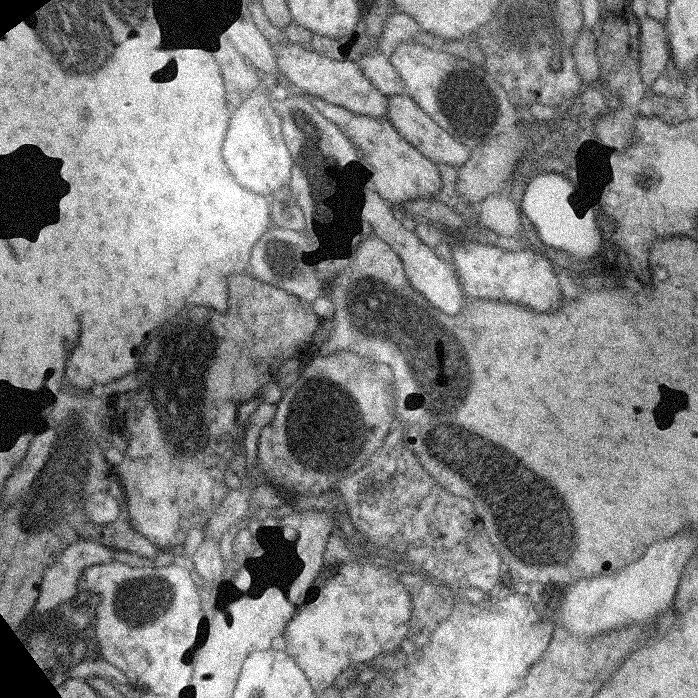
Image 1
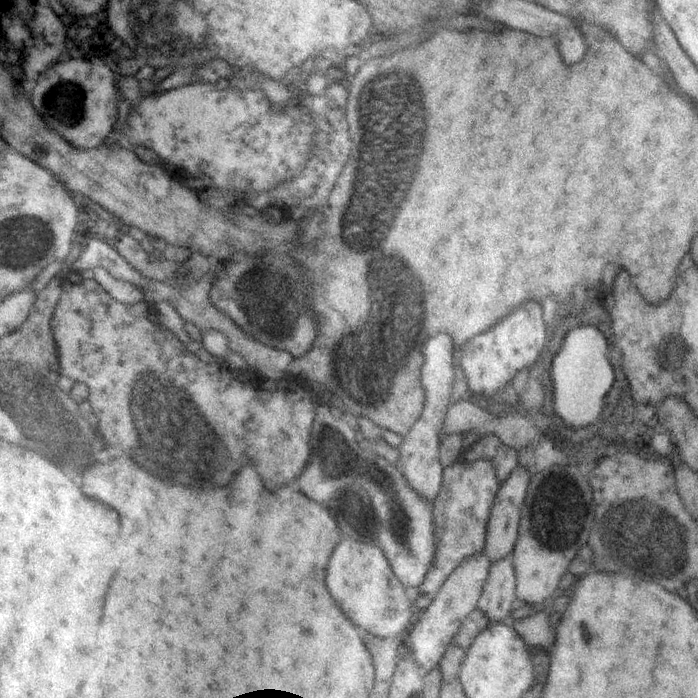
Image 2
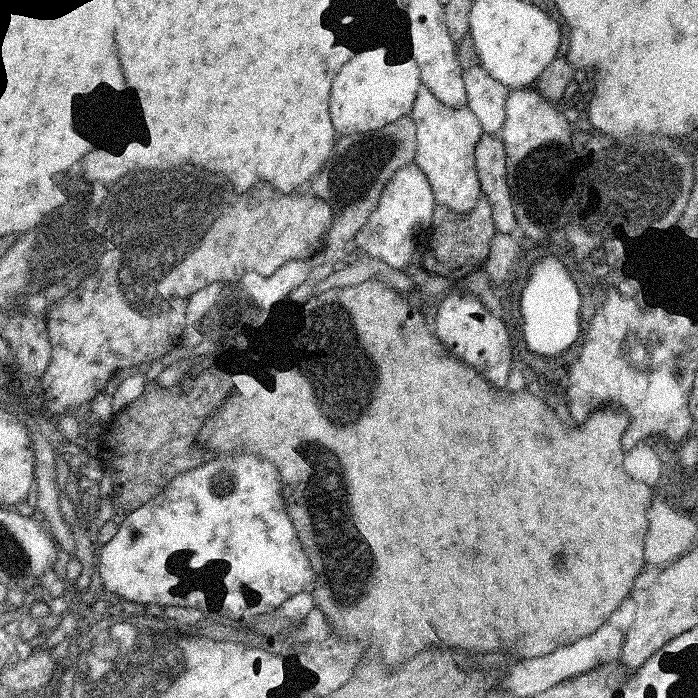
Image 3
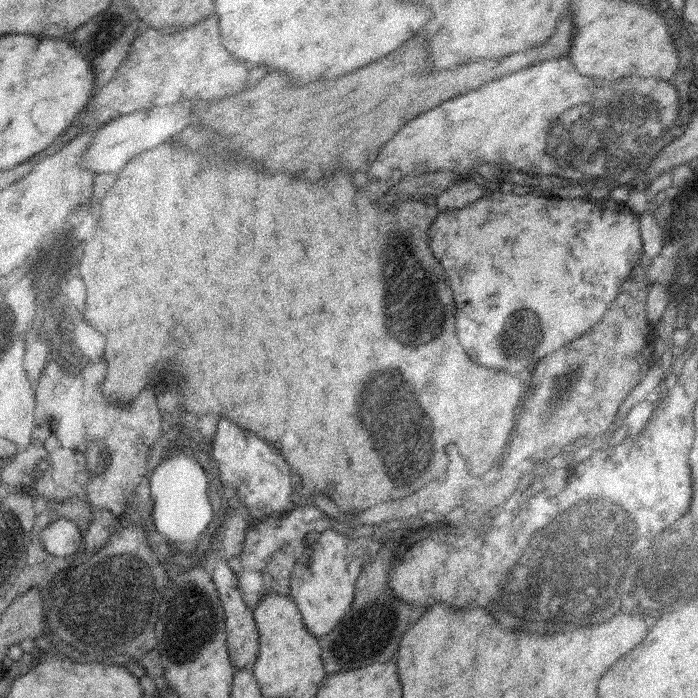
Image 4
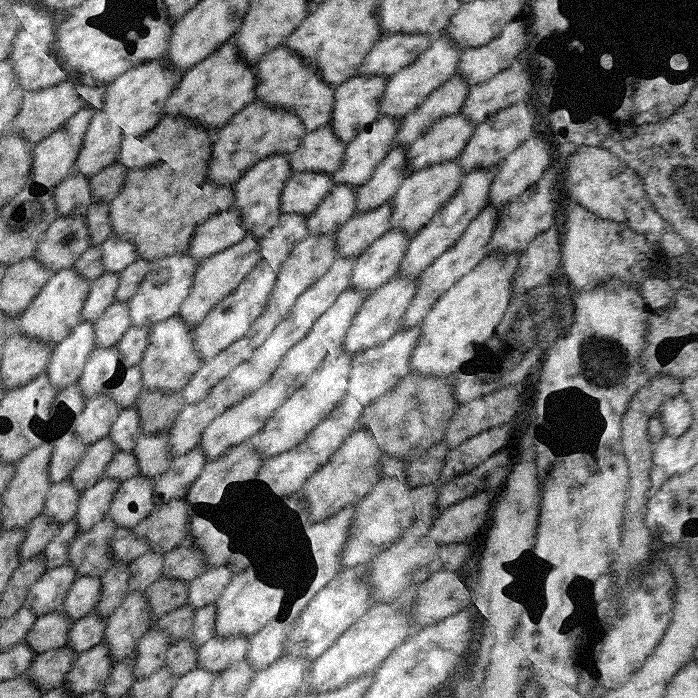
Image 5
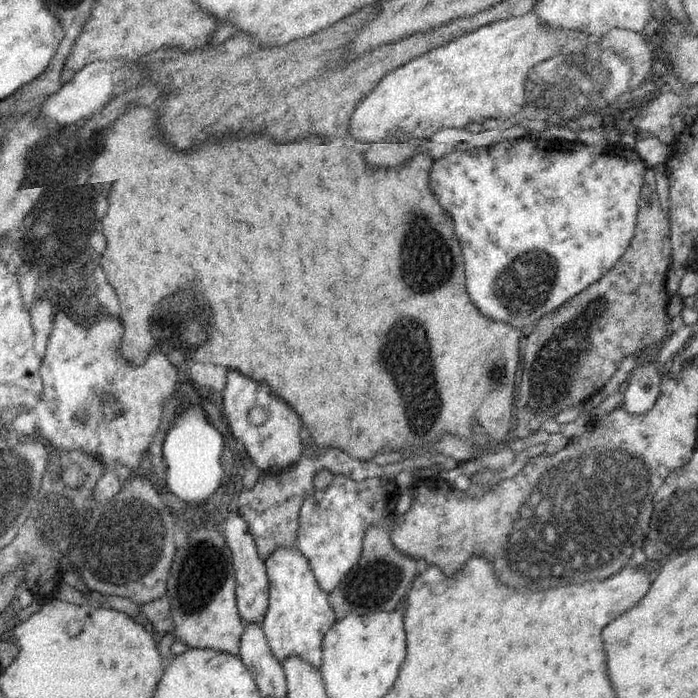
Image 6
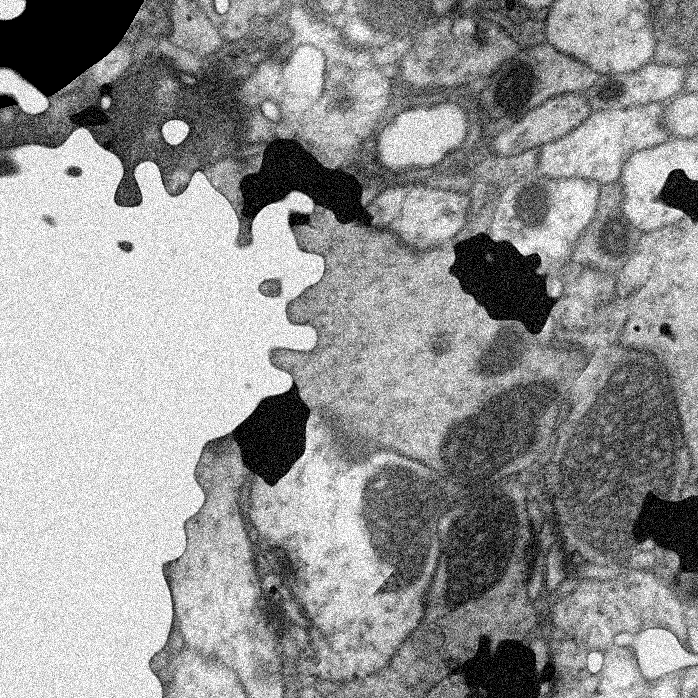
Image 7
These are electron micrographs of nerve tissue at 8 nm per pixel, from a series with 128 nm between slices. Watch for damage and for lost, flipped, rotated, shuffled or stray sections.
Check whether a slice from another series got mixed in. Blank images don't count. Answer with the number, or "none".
5

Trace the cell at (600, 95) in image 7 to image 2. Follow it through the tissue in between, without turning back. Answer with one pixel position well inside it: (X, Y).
(495, 602)

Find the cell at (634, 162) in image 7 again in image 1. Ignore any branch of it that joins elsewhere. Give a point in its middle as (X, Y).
(254, 150)

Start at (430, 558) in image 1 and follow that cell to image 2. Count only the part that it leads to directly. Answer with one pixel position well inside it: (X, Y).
(292, 201)

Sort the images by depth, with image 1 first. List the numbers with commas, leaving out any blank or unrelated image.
1, 2, 3, 4, 6, 7

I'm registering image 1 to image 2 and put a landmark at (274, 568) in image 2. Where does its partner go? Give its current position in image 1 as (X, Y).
(186, 196)

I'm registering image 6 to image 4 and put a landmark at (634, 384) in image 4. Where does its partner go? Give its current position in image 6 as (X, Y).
(646, 324)

